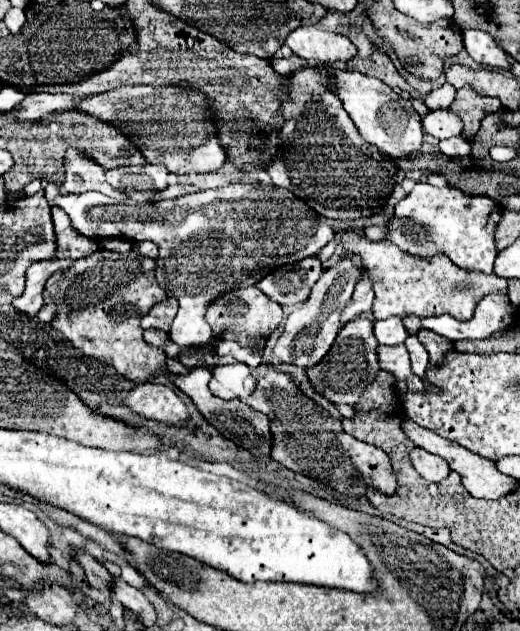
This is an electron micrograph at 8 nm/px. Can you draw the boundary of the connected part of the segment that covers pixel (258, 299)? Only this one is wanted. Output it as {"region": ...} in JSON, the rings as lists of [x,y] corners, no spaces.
{"region":[[[248,286],[230,290],[224,296],[218,296],[212,304],[208,304],[206,322],[212,326],[216,340],[234,340],[240,346],[252,348],[256,354],[260,354],[262,348],[258,346],[258,340],[268,338],[280,326],[282,308],[276,302],[268,300],[268,296],[264,296],[256,286]]]}

